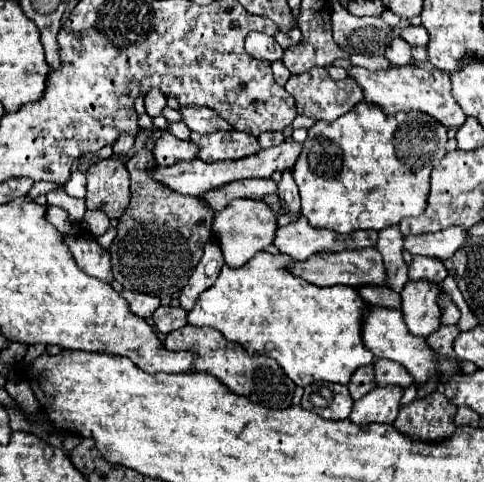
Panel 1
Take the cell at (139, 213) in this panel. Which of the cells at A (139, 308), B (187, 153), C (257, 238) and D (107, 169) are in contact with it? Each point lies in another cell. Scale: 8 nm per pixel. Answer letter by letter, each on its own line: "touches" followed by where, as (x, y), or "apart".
A: touches (142, 292)
B: touches (152, 157)
C: touches (211, 224)
D: touches (129, 191)

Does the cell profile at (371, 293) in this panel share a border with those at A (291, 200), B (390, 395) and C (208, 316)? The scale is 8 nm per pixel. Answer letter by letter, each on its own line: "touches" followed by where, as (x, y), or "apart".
A: apart
B: apart
C: touches (360, 297)

